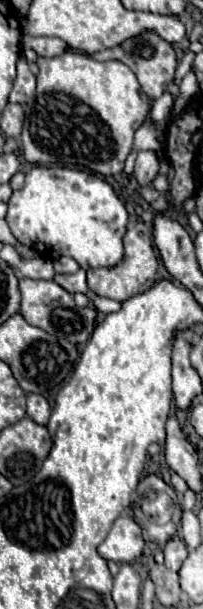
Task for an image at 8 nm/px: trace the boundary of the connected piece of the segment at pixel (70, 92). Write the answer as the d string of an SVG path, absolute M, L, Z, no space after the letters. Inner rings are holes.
M70 50L54 58L38 58L36 64L40 68L38 86L34 98L26 106L26 120L22 130L24 158L30 164L78 168L102 176L120 174L124 160L132 150L134 132L150 114L150 98L142 92L134 72L118 60L98 62L88 56L72 54Z

